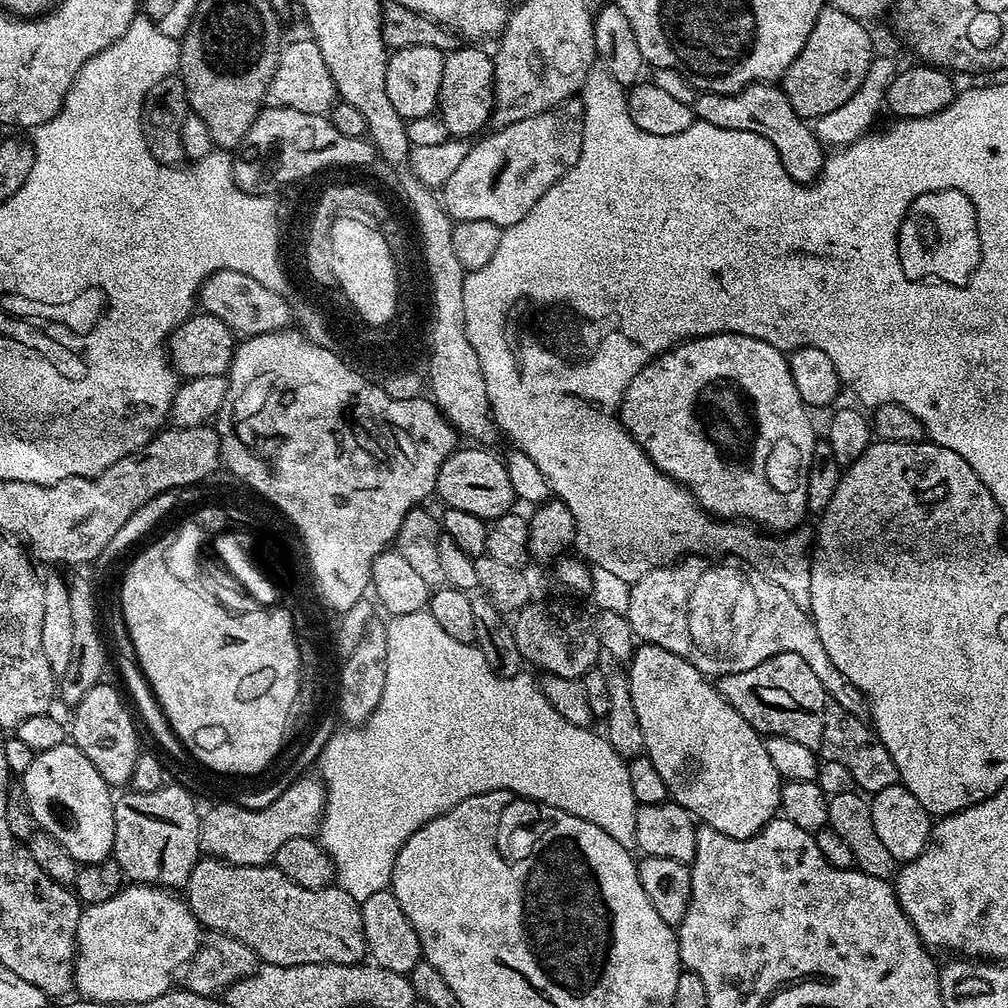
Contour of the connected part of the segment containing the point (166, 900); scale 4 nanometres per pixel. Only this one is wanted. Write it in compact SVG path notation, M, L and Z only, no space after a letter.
M132 882L121 888L120 892L114 894L114 898L110 898L107 902L89 904L81 911L80 921L78 922L78 934L76 935L76 951L78 955L74 960L74 988L83 999L97 1000L98 1002L150 1002L150 998L158 998L158 994L169 992L174 984L172 979L175 976L177 979L178 973L200 948L200 941L202 939L202 925L196 920L194 913L189 910L187 903L181 897L179 900L176 896L179 895L167 888L158 888L150 884Z

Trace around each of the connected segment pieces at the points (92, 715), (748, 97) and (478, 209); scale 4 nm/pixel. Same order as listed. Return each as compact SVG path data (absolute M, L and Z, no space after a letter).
M108 683L96 684L88 691L86 698L82 698L82 702L75 704L72 724L70 720L70 740L78 750L82 750L82 754L86 754L86 758L90 758L90 762L94 762L94 770L102 774L107 784L113 789L123 789L131 785L134 762L138 762L142 745L136 733L137 721L133 709L128 704L129 709L124 705L119 690Z
M775 83L751 84L737 92L718 94L717 92L700 92L694 100L696 120L710 122L710 126L722 126L722 130L750 130L750 134L762 134L774 150L778 150L782 166L794 182L815 184L824 169L826 148L820 143L809 121L801 118L790 106L783 87Z
M565 102L542 114L534 114L534 118L522 118L514 126L495 129L493 136L477 139L458 170L454 170L450 182L442 187L442 203L448 215L453 221L482 218L482 222L501 226L526 218L530 206L578 162L583 129L579 103Z

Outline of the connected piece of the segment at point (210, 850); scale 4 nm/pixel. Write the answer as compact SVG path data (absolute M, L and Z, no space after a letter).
M308 774L292 781L289 788L276 801L264 808L243 808L242 805L233 802L216 804L209 812L205 811L201 815L200 851L228 864L271 865L282 842L319 833L327 797L323 783L315 775Z

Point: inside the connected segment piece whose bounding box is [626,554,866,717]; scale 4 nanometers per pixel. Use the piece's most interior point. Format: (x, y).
(725, 617)

